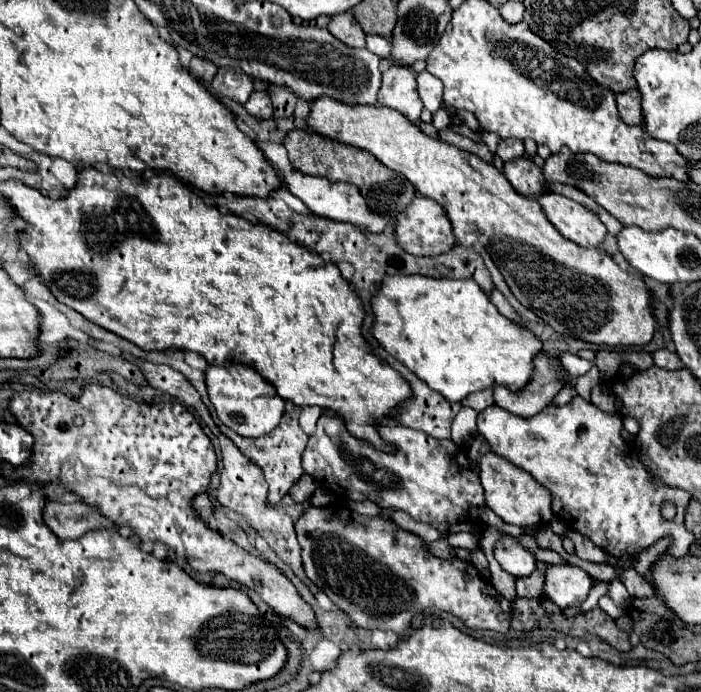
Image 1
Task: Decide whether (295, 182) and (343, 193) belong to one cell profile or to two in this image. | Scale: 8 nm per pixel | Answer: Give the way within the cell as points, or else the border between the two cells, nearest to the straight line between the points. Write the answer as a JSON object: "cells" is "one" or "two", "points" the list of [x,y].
{"cells":"one","points":[[314,202],[329,200]]}

